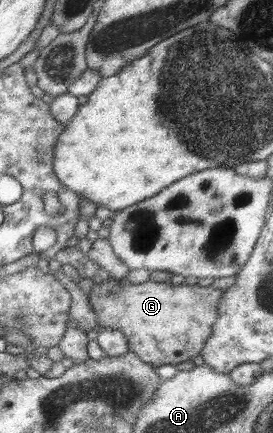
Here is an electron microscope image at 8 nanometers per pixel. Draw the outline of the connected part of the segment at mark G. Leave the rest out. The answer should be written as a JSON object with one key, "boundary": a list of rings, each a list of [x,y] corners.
{"boundary":[[[112,278],[102,285],[94,285],[88,296],[90,303],[99,318],[99,324],[104,328],[120,330],[129,341],[130,351],[138,354],[142,360],[156,367],[163,364],[180,364],[194,360],[203,354],[208,340],[215,330],[214,324],[220,318],[218,304],[224,296],[224,290],[214,286],[197,286],[172,282],[144,282],[142,284],[129,284],[126,279]]]}

